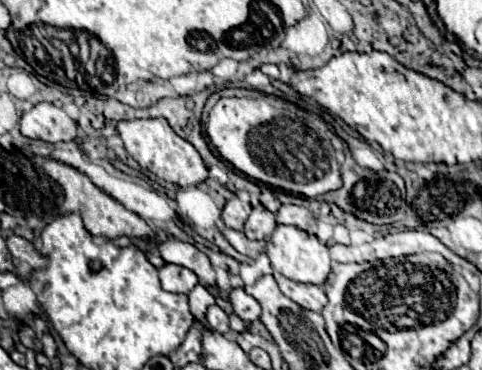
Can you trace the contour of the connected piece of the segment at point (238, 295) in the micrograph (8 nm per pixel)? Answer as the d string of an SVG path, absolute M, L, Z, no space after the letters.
M232 289L230 293L230 303L234 307L234 313L244 321L244 323L252 323L258 321L260 317L260 303L248 295L244 289Z

